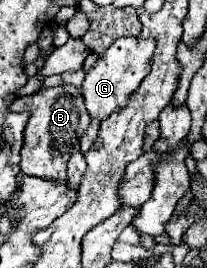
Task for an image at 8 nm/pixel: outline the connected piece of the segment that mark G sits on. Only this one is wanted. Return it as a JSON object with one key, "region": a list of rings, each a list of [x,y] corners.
{"region":[[[120,37],[98,57],[94,67],[86,73],[84,83],[80,87],[80,91],[84,95],[84,101],[86,101],[86,109],[90,111],[92,117],[106,119],[114,111],[118,111],[120,107],[126,105],[128,97],[138,89],[140,81],[148,75],[148,69],[150,69],[148,65],[150,65],[154,49],[156,49],[154,39]]]}

